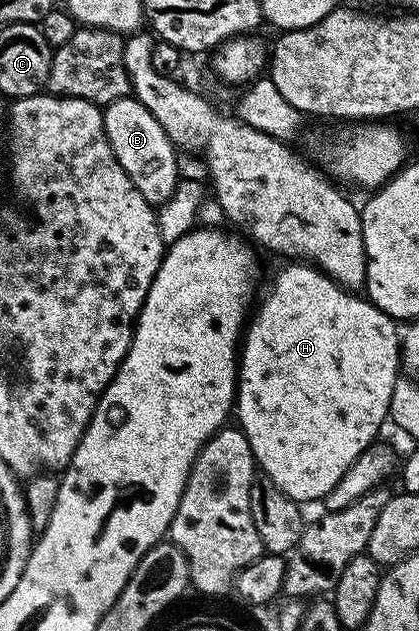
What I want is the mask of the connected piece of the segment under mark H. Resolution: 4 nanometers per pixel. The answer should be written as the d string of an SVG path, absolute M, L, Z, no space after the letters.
M287 264L287 267L272 280L271 287L268 288L263 303L261 302L262 298L246 323L245 333L241 338L241 353L237 358L237 418L239 414L240 422L238 425L249 440L258 469L262 473L270 476L270 479L295 502L300 504L313 500L317 502L340 482L341 476L345 476L345 472L355 463L357 456L361 456L361 452L365 452L368 446L378 439L375 437L378 436L379 429L382 428L383 422L385 426L388 421L389 396L393 396L393 388L401 374L401 330L400 327L395 327L398 326L396 319L378 310L366 297L343 289L330 276L310 264Z

